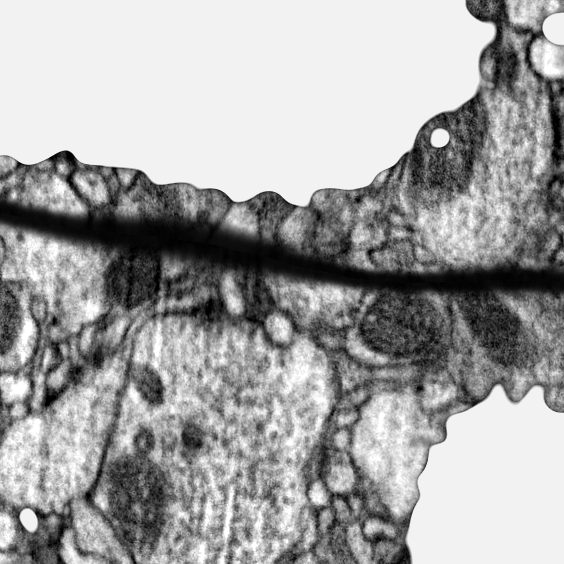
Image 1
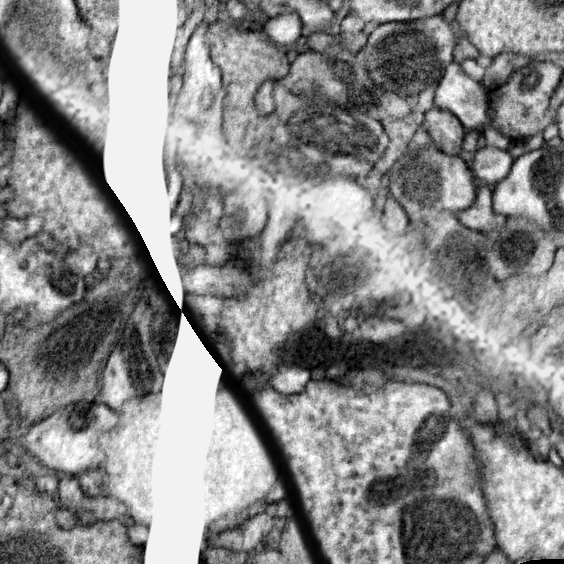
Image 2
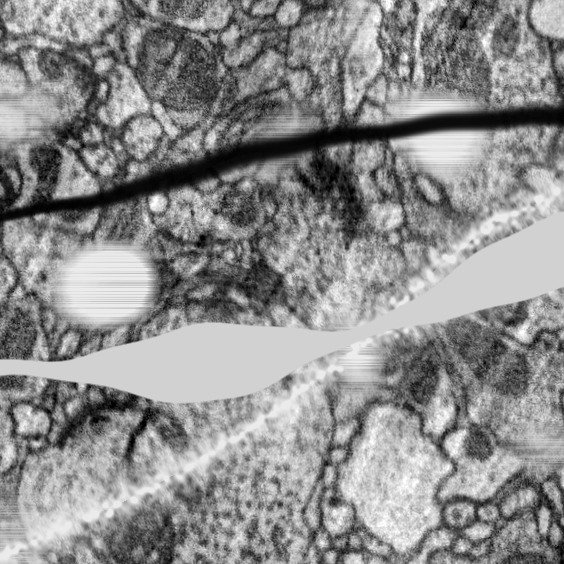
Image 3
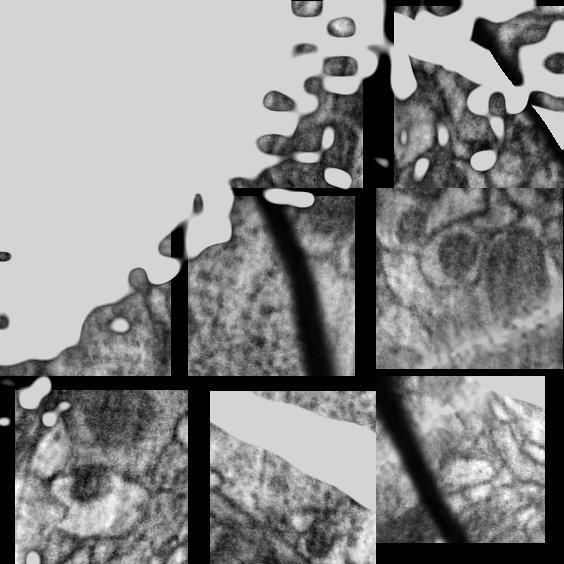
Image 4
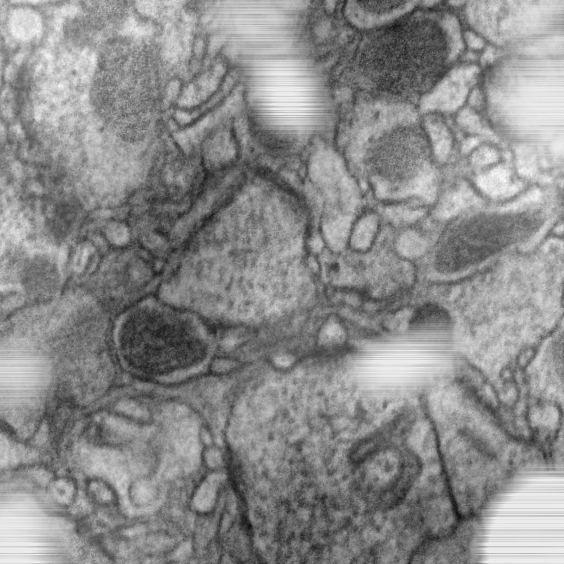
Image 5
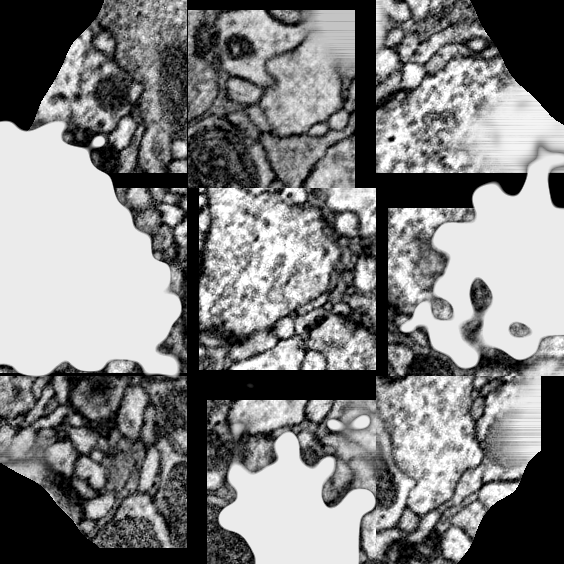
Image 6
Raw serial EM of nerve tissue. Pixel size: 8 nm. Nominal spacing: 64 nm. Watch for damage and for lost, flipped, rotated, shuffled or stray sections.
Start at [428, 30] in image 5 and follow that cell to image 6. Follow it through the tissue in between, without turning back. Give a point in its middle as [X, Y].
[222, 546]

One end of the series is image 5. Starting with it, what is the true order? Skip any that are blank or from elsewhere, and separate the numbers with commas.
5, 6, 1, 3, 2, 4

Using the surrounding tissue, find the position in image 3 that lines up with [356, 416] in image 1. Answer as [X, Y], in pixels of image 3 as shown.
[351, 449]

